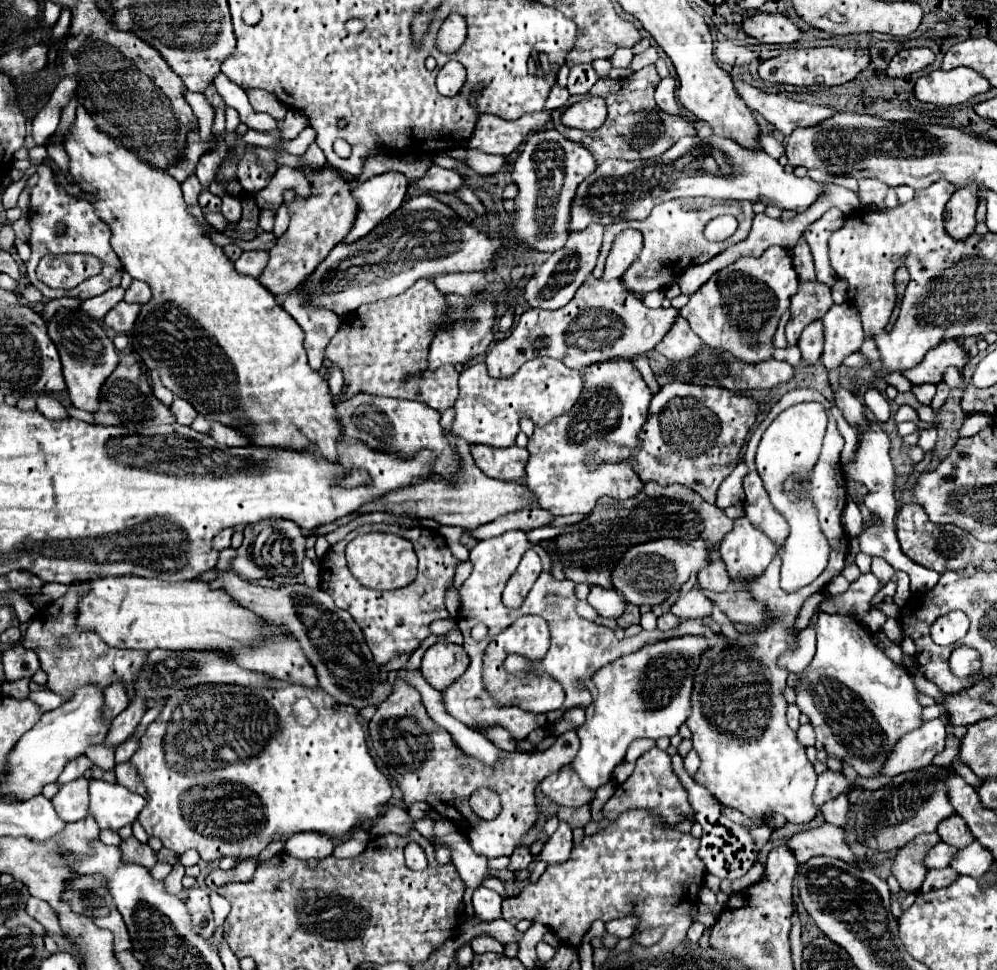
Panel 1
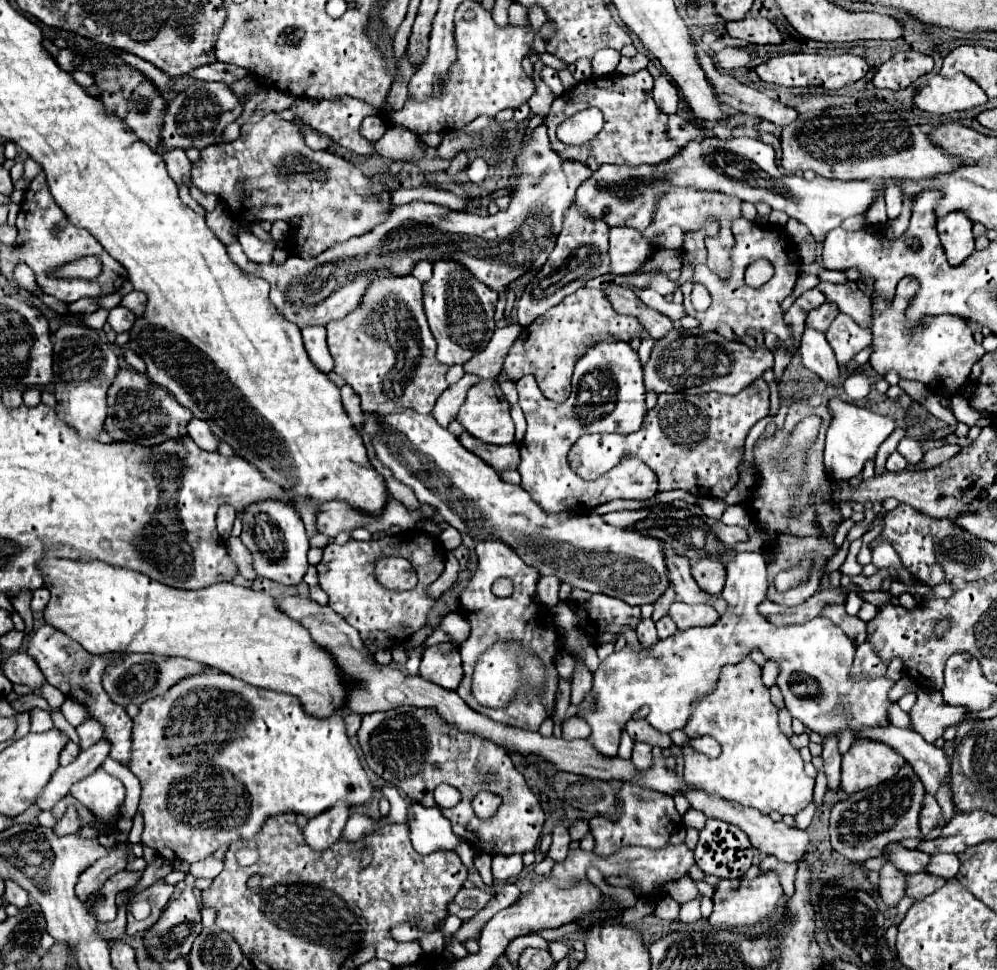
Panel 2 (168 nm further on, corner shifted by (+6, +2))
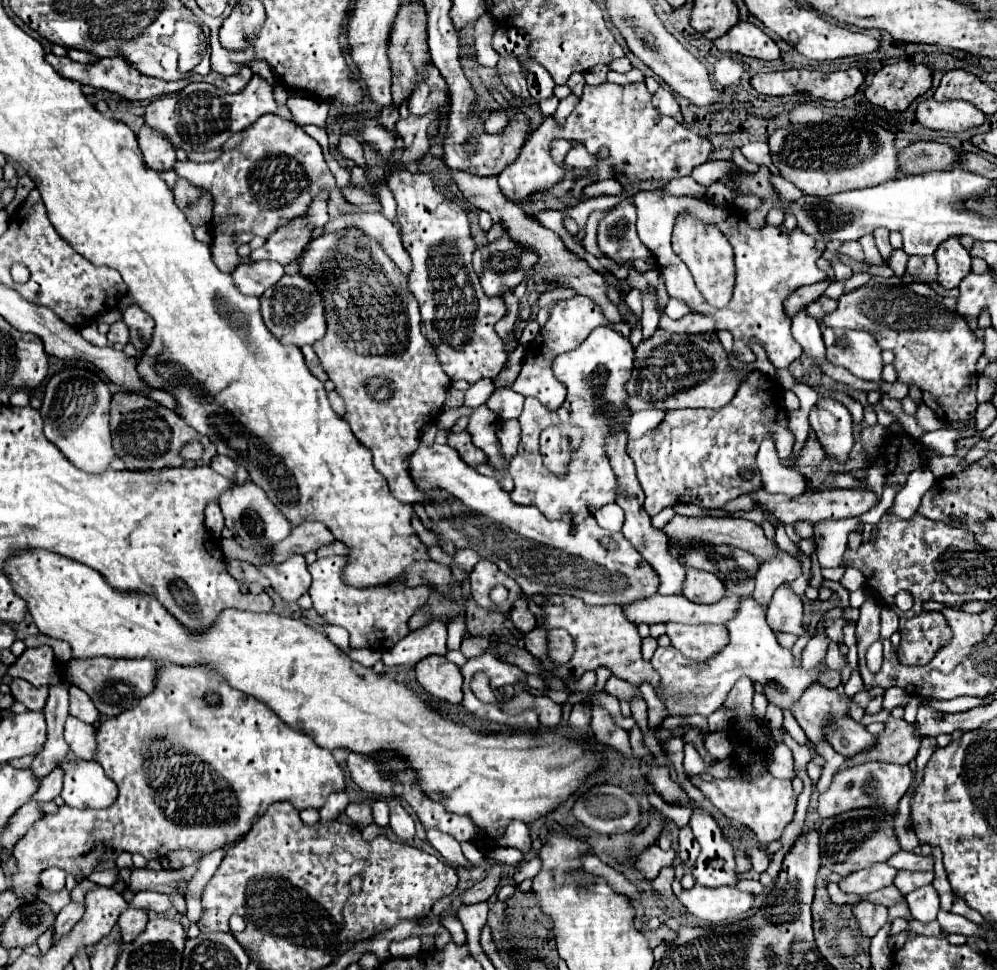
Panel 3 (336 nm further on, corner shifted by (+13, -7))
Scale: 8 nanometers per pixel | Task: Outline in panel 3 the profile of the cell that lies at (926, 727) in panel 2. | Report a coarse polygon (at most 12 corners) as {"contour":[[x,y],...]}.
{"contour":[[888,718],[876,750],[846,760],[840,770],[870,760],[908,764],[920,738],[912,724]]}

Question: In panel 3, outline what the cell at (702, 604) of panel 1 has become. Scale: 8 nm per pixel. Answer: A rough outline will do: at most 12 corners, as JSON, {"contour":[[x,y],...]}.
{"contour":[[670,622],[672,646],[706,662],[728,644],[724,626]]}

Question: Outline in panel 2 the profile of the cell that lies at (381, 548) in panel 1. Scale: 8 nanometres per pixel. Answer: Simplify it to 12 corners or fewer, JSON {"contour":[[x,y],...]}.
{"contour":[[379,557],[375,577],[385,589],[413,589],[407,559]]}

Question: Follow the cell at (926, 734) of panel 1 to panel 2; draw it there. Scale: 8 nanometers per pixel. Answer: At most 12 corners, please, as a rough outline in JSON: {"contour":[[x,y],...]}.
{"contour":[[881,741],[853,743],[841,785],[855,793],[891,779],[903,757]]}

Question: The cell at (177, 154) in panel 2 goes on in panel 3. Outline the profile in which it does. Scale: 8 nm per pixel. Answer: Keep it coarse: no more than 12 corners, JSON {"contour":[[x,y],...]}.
{"contour":[[142,126],[138,144],[144,162],[158,172],[172,170],[174,146],[160,130]]}

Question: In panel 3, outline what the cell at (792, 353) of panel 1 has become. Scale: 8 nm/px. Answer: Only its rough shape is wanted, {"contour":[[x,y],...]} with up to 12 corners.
{"contour":[[806,310],[794,314],[792,336],[816,366],[826,358],[822,330]]}

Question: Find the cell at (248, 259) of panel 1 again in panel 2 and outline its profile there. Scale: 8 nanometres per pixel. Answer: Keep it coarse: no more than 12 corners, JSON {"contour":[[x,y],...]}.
{"contour":[[251,231],[237,235],[249,261],[271,263],[275,243],[259,241]]}

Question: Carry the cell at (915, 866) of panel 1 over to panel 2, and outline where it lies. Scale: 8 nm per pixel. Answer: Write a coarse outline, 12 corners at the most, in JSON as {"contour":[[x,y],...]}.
{"contour":[[887,861],[877,889],[889,907],[905,895],[905,875]]}

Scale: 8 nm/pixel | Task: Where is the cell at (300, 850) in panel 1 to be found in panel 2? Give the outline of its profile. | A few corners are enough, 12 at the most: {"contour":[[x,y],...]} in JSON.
{"contour":[[333,805],[303,827],[305,843],[325,851],[339,841],[349,805]]}

